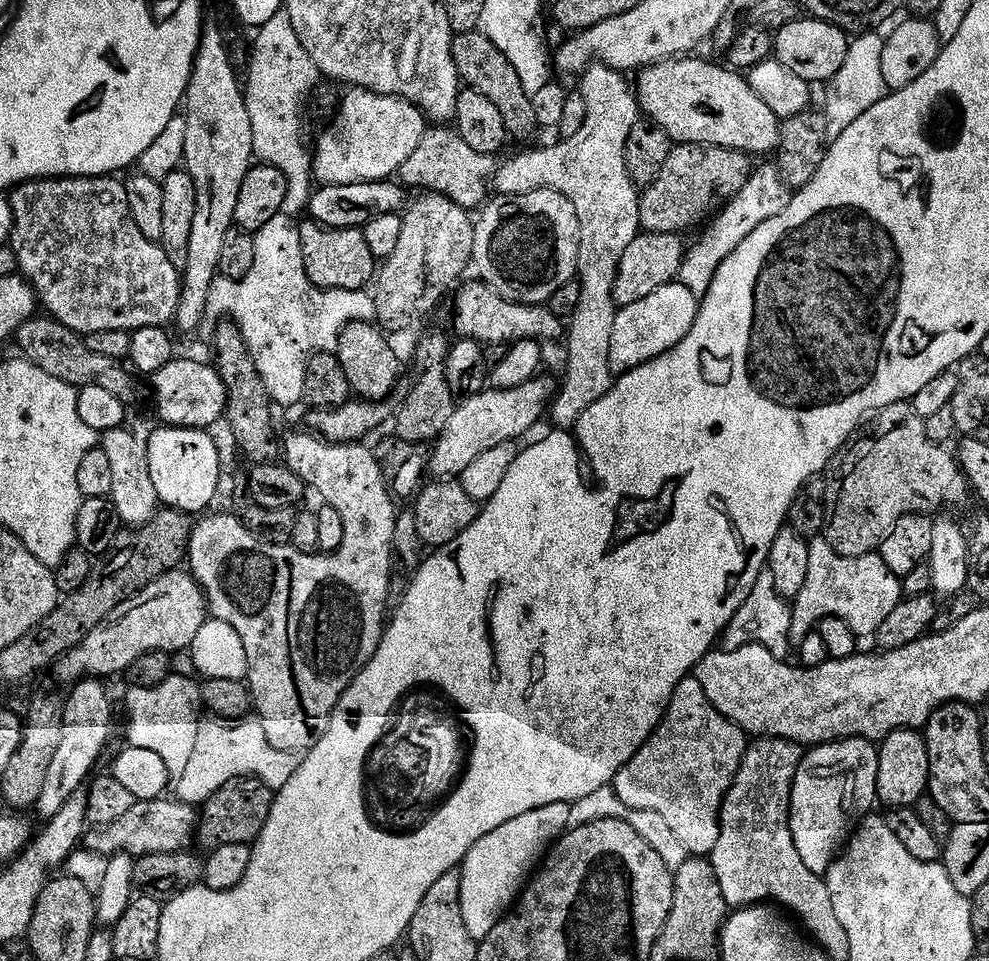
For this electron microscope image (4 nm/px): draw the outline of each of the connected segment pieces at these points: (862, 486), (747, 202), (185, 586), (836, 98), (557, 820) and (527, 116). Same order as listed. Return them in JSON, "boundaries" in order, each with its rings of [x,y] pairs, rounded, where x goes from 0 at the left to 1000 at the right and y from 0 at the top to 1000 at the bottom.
{"boundaries":[[[[921,419],[901,420],[898,425],[892,425],[885,430],[867,448],[865,455],[857,459],[851,470],[851,493],[849,494],[849,509],[847,510],[847,518],[845,524],[841,529],[841,535],[837,539],[837,547],[835,550],[835,561],[837,566],[852,579],[880,579],[883,578],[892,568],[892,564],[896,564],[896,560],[900,560],[900,552],[904,552],[904,547],[908,547],[908,543],[912,543],[912,539],[924,537],[927,535],[946,535],[953,524],[971,524],[978,516],[981,516],[981,505],[975,497],[974,490],[969,482],[968,476],[959,471],[960,467],[956,463],[944,460],[940,456],[940,452],[936,452],[936,443],[934,442],[934,434],[924,428]]],[[[784,169],[765,170],[756,183],[754,194],[750,194],[750,198],[746,198],[746,202],[731,213],[728,226],[726,223],[719,230],[721,233],[709,243],[708,251],[693,261],[686,288],[687,296],[694,298],[698,306],[711,310],[718,302],[722,285],[726,285],[730,273],[738,268],[738,264],[742,264],[742,260],[746,260],[746,256],[750,256],[750,252],[754,252],[754,248],[758,248],[758,243],[762,243],[762,239],[766,239],[770,231],[779,231],[779,227],[789,225],[791,219],[799,214],[802,203],[802,197],[797,195]]],[[[175,593],[161,599],[141,618],[123,626],[78,674],[72,674],[55,692],[55,700],[61,708],[73,714],[86,706],[108,706],[116,699],[128,700],[140,685],[149,678],[179,681],[193,675],[200,656],[211,644],[210,626],[202,607],[186,593]]],[[[885,32],[867,36],[858,45],[855,65],[851,65],[851,73],[843,77],[843,81],[836,84],[837,105],[831,109],[833,122],[835,123],[835,135],[838,143],[844,144],[855,135],[855,131],[863,131],[880,110],[888,110],[895,100],[899,99],[900,93],[896,89],[896,81],[892,81],[892,52],[894,51],[895,39]]],[[[560,835],[532,847],[524,847],[524,851],[516,851],[512,860],[495,864],[491,872],[484,874],[470,889],[463,903],[467,922],[467,959],[482,980],[492,976],[503,959],[514,952],[545,904],[552,888],[575,865],[577,842],[576,837]]],[[[484,31],[460,34],[457,40],[457,55],[466,84],[472,91],[491,98],[491,102],[495,102],[495,106],[504,110],[512,126],[515,143],[519,147],[536,145],[542,137],[543,105],[532,98],[520,69],[516,69],[516,60],[512,60],[512,56],[508,56],[508,52],[504,52],[504,48],[499,48],[499,44],[495,44],[495,40],[491,40]]]]}

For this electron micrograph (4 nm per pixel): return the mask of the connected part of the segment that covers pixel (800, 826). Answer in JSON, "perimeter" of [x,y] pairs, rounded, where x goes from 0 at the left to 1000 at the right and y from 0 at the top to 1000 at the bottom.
{"perimeter":[[[850,768],[841,770],[837,774],[827,774],[818,777],[813,784],[811,793],[807,797],[807,805],[805,813],[801,819],[801,846],[799,847],[799,864],[803,868],[803,880],[805,881],[805,891],[811,893],[811,901],[815,901],[815,905],[819,905],[823,911],[830,914],[836,913],[839,901],[849,890],[851,883],[861,873],[861,868],[866,864],[866,858],[883,844],[882,836],[887,836],[886,815],[888,814],[888,789],[890,788],[889,777],[883,771],[873,768]]]}

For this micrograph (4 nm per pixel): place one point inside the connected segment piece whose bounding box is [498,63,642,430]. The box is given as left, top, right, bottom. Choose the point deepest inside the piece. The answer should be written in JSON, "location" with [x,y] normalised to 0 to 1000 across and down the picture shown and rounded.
{"location":[597,175]}

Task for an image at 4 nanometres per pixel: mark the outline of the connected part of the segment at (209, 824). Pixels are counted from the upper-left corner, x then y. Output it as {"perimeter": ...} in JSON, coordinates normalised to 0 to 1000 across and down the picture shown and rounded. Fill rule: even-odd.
{"perimeter":[[[262,810],[228,811],[225,818],[204,839],[200,853],[200,878],[202,874],[206,884],[220,882],[223,878],[258,878],[265,868],[265,860],[269,860],[269,851],[273,851],[276,831],[276,821]]]}

